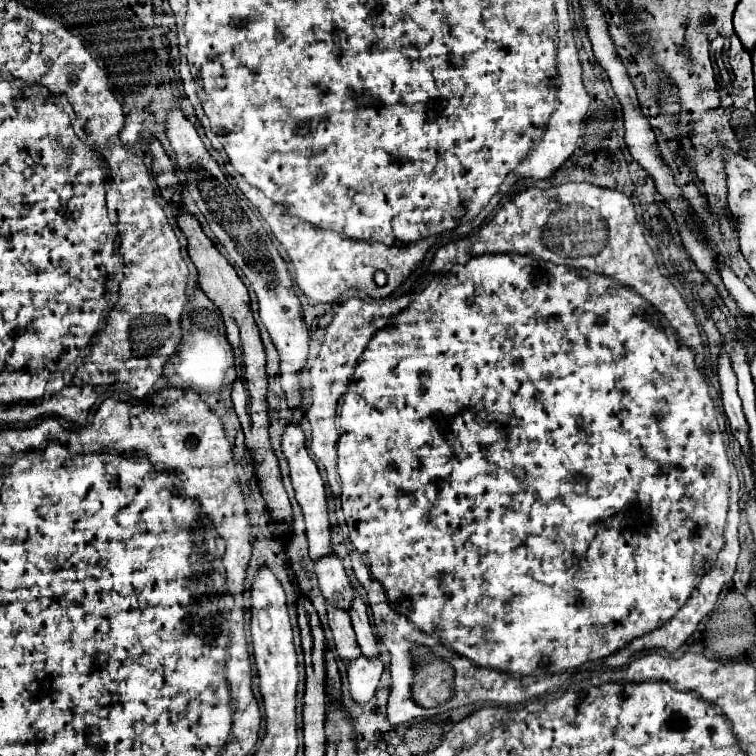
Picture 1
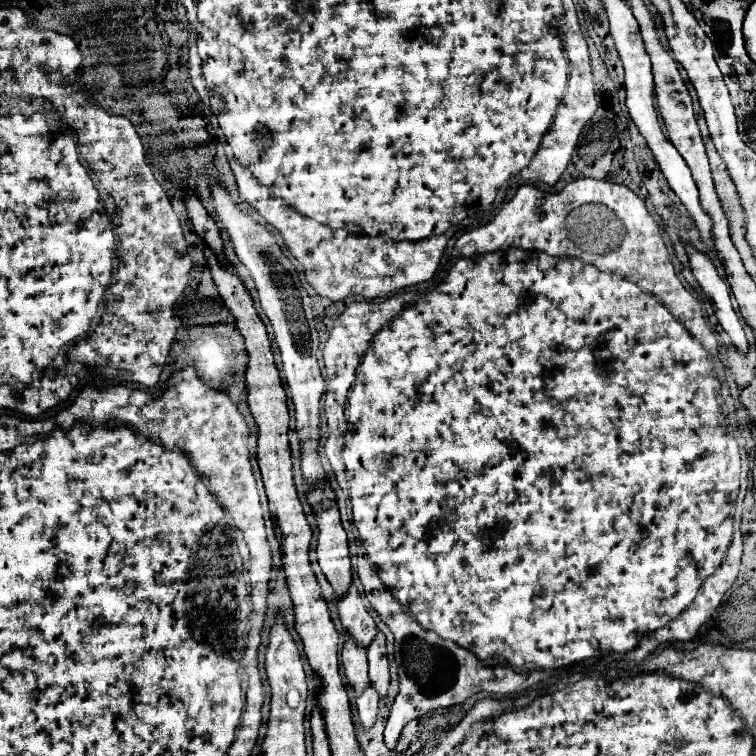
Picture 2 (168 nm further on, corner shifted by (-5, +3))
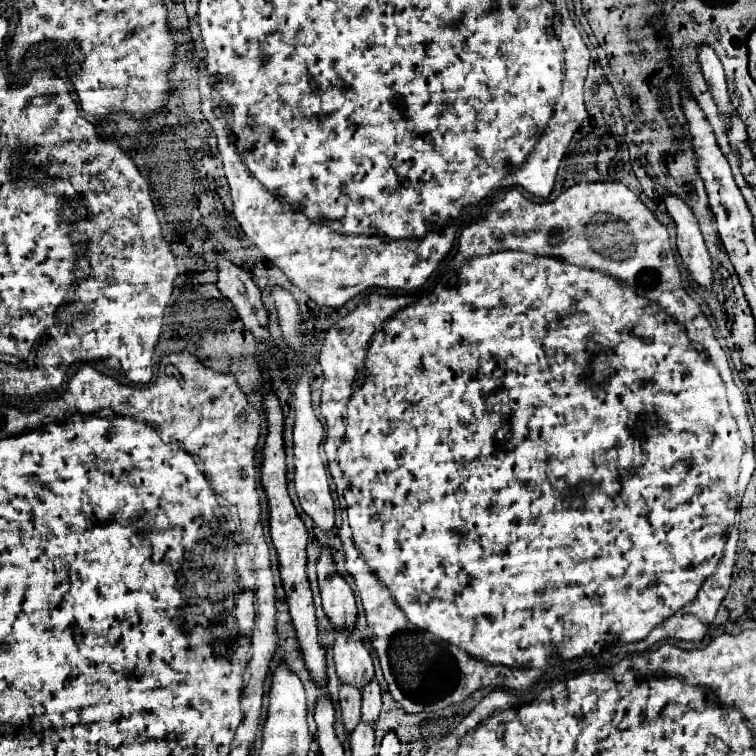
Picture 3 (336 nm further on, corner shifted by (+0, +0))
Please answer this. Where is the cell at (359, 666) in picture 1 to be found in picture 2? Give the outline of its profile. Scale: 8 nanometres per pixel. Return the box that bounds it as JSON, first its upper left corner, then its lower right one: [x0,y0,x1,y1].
[356,686,378,730]

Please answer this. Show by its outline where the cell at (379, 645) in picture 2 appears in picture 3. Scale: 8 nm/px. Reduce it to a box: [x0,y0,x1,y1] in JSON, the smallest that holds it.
[363,677,381,723]

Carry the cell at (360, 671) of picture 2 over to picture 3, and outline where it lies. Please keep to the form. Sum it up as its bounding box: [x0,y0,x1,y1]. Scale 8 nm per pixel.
[339,683,361,733]

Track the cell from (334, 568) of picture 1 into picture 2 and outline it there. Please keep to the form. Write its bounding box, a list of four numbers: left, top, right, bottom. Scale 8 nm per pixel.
[336,586,378,648]

